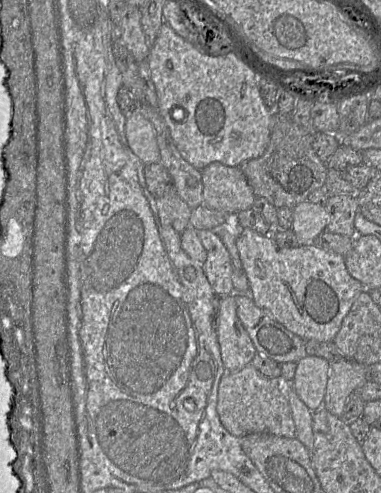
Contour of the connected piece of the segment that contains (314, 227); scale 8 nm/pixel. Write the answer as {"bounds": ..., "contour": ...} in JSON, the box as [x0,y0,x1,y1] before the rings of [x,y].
{"bounds":[291,201,329,244],"contour":[[[304,201],[292,209],[291,230],[301,244],[313,244],[315,238],[326,230],[329,214],[325,206]]]}

